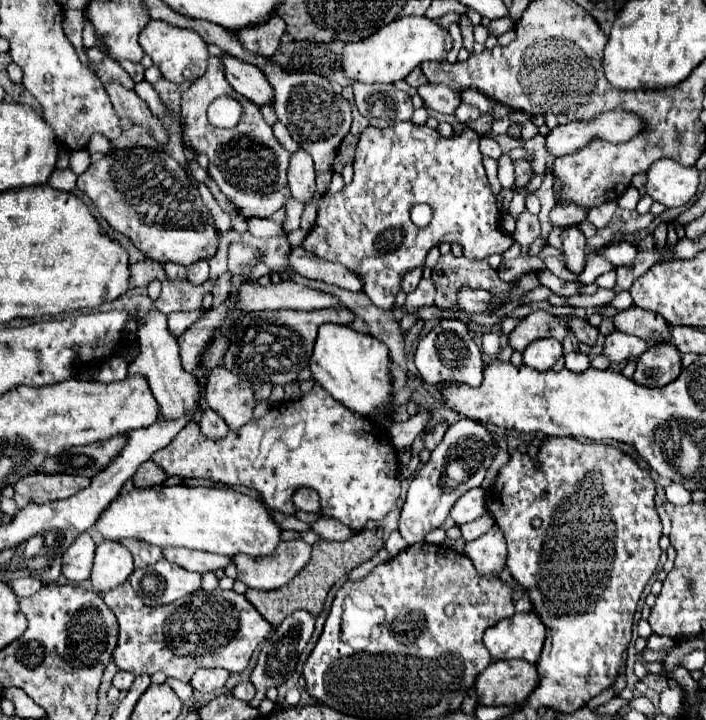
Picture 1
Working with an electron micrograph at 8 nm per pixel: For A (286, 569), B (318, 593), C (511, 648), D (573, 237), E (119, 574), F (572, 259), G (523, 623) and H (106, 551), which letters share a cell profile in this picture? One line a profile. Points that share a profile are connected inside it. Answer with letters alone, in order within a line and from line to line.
A
B
C G
D F
E H

